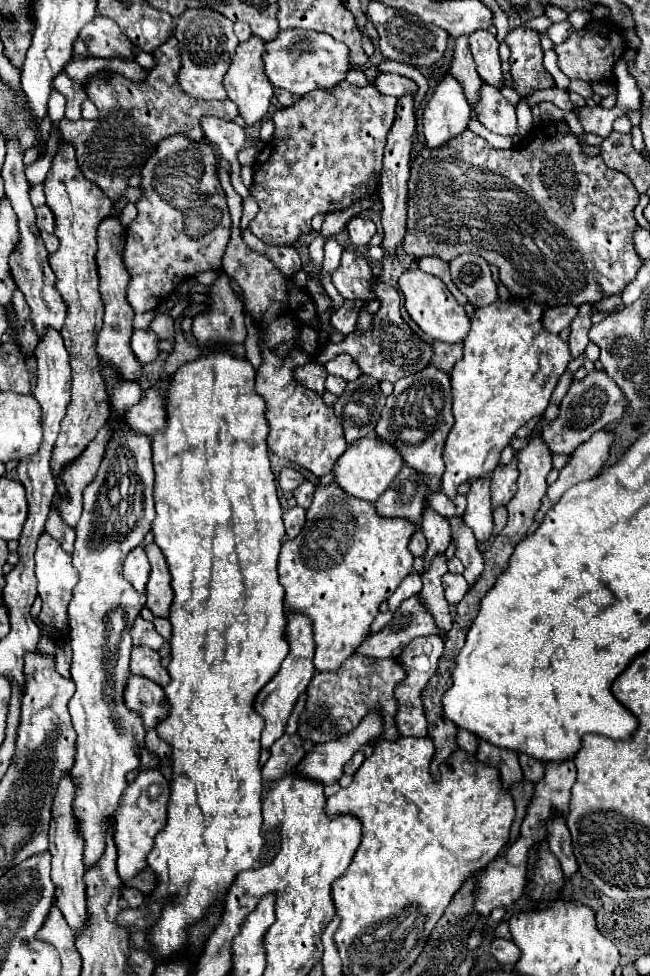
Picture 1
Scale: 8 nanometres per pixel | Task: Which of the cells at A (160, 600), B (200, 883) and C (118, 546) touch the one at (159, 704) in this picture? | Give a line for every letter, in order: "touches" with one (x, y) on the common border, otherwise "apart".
A: apart
B: touches (169, 708)
C: touches (127, 709)

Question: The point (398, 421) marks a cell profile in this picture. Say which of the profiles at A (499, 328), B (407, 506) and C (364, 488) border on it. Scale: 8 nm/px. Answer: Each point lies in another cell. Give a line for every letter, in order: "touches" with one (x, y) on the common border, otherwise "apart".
A: touches (448, 432)
B: touches (422, 482)
C: touches (392, 445)

